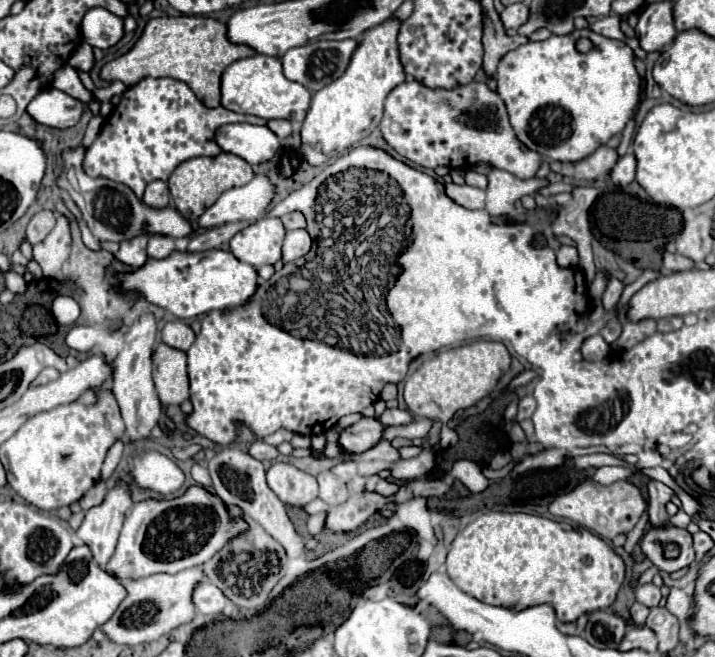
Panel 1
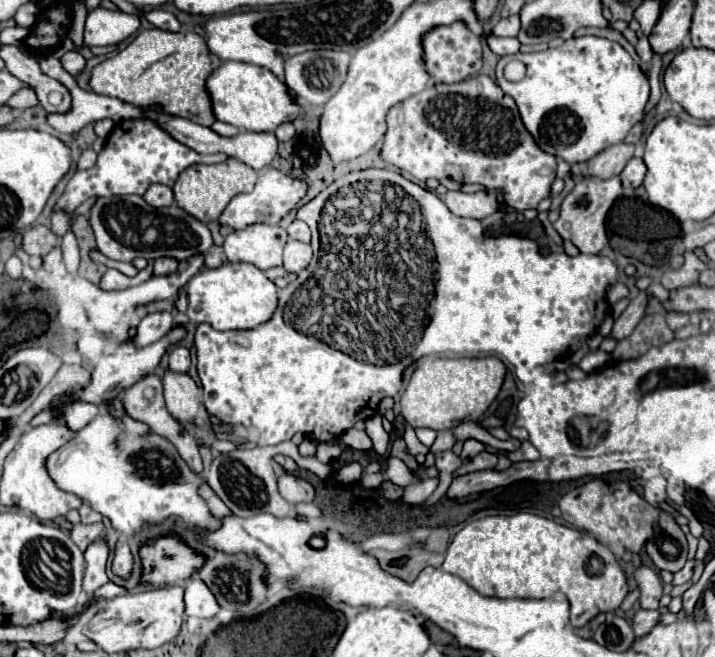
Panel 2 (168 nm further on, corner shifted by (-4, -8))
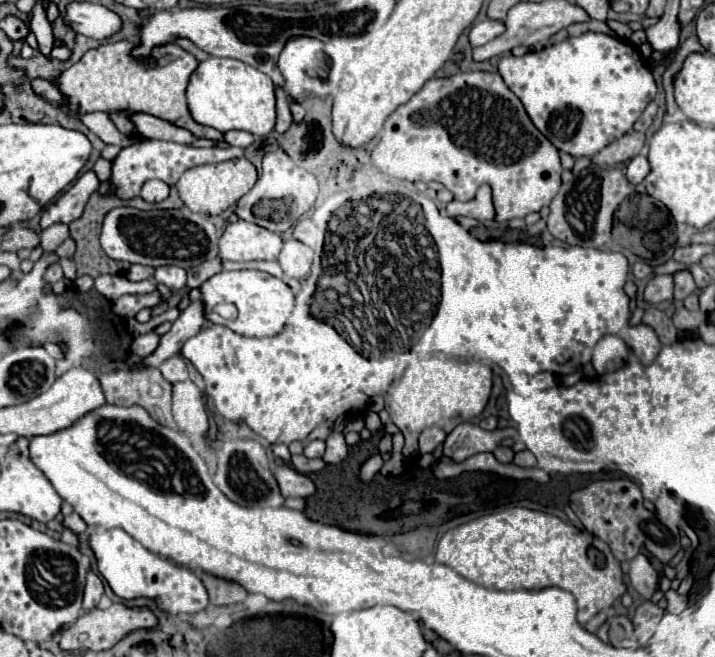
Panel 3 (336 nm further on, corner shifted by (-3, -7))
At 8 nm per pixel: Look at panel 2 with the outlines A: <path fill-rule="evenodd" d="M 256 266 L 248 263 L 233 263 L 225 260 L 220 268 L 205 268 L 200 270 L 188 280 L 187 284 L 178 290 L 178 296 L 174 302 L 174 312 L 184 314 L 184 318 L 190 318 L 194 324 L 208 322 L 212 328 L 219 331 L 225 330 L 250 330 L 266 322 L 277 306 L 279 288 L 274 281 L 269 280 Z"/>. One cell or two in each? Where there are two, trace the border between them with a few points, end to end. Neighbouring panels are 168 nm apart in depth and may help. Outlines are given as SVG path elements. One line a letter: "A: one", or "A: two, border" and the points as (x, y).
A: one

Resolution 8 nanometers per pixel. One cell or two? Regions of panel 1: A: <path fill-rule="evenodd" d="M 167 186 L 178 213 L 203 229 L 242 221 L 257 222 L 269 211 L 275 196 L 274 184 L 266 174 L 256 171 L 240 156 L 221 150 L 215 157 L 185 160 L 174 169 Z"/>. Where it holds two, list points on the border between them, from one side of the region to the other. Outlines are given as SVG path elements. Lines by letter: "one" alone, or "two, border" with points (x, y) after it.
A: two, border (256, 171), (242, 185), (226, 189), (197, 221)

